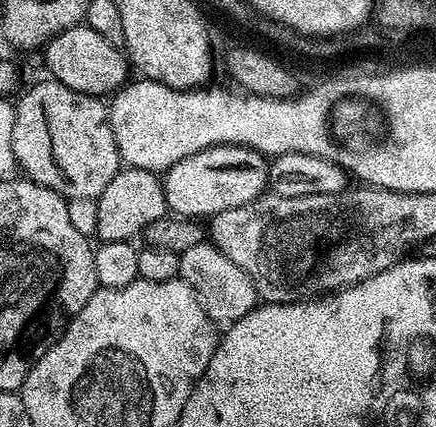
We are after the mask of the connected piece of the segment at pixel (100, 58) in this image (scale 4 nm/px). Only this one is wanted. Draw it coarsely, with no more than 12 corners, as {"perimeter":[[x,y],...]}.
{"perimeter":[[84,26],[51,38],[52,79],[108,97],[130,79],[126,53]]}

